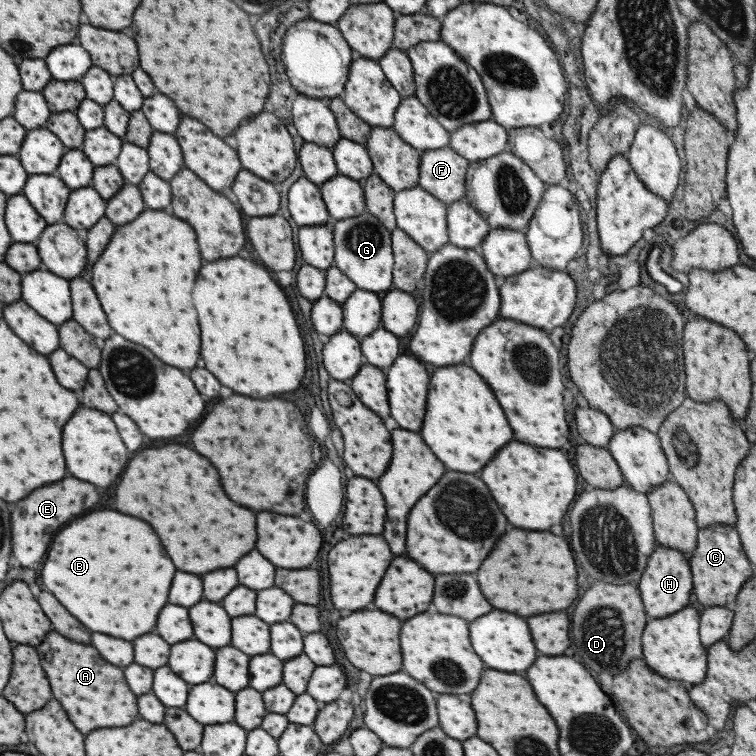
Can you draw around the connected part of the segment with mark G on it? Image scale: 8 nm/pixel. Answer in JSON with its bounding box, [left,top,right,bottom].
[333,210,394,291]

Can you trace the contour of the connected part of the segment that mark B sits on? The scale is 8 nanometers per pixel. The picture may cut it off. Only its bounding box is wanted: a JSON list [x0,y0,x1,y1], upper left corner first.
[41,510,175,640]

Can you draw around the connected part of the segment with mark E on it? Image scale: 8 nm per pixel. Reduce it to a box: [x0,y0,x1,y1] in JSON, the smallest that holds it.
[11,478,97,568]

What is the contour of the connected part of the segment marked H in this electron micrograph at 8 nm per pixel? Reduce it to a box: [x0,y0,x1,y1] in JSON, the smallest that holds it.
[637,544,692,618]

